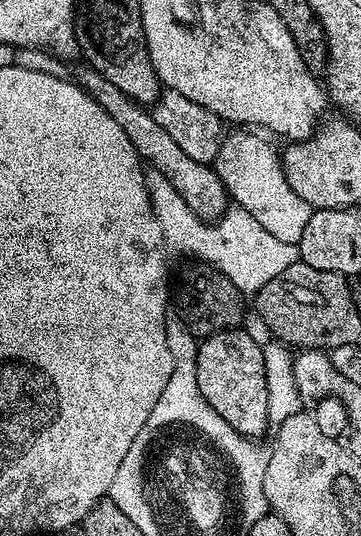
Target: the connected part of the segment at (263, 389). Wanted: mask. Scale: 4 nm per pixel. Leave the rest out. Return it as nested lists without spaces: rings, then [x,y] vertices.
[[[245,329],[216,331],[199,340],[197,349],[197,381],[199,392],[207,404],[215,410],[238,433],[249,437],[260,437],[264,430],[269,430],[267,411],[266,361],[261,341],[255,339]]]

